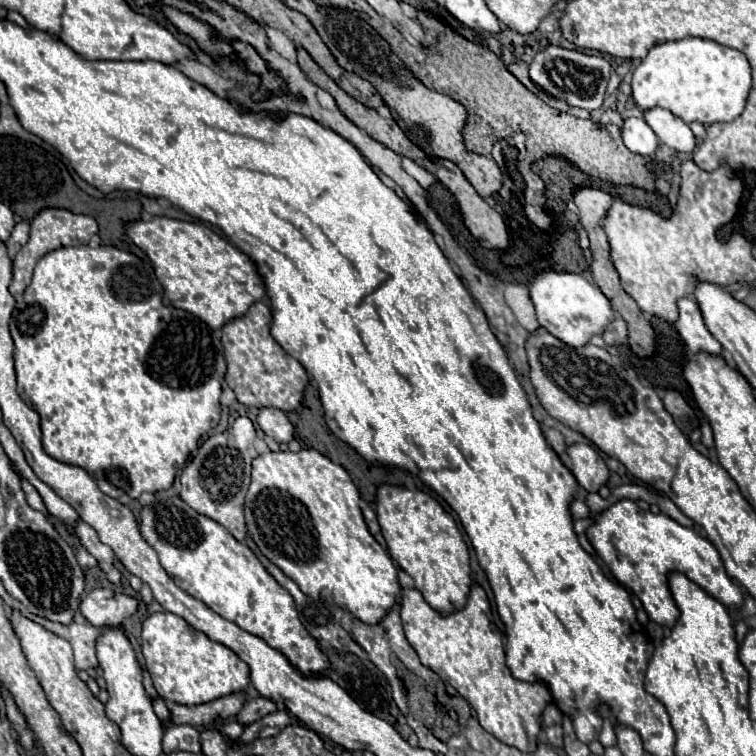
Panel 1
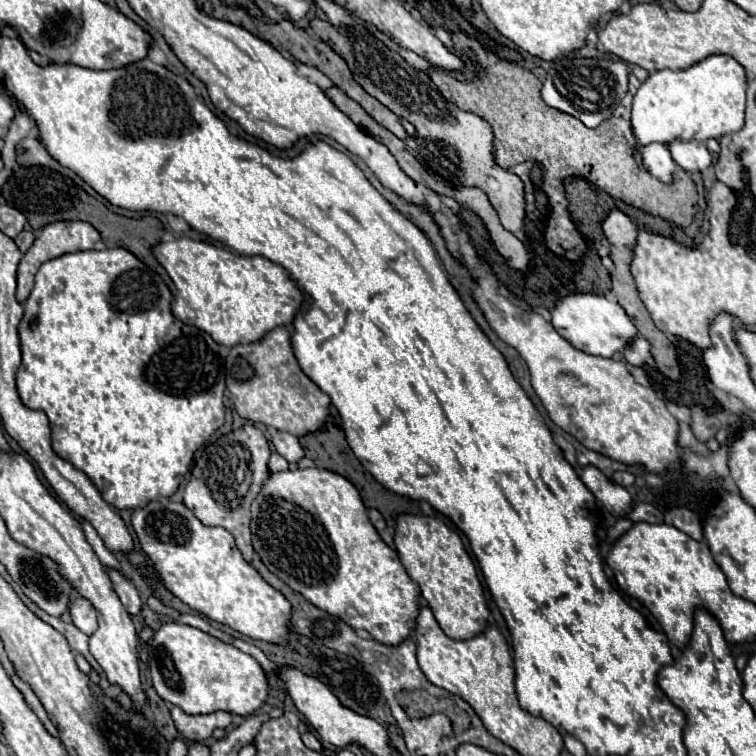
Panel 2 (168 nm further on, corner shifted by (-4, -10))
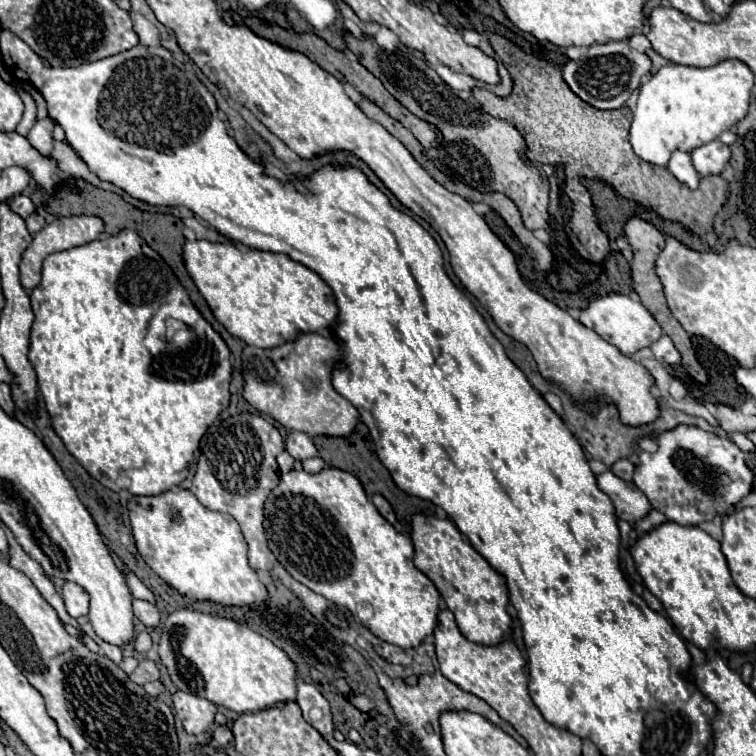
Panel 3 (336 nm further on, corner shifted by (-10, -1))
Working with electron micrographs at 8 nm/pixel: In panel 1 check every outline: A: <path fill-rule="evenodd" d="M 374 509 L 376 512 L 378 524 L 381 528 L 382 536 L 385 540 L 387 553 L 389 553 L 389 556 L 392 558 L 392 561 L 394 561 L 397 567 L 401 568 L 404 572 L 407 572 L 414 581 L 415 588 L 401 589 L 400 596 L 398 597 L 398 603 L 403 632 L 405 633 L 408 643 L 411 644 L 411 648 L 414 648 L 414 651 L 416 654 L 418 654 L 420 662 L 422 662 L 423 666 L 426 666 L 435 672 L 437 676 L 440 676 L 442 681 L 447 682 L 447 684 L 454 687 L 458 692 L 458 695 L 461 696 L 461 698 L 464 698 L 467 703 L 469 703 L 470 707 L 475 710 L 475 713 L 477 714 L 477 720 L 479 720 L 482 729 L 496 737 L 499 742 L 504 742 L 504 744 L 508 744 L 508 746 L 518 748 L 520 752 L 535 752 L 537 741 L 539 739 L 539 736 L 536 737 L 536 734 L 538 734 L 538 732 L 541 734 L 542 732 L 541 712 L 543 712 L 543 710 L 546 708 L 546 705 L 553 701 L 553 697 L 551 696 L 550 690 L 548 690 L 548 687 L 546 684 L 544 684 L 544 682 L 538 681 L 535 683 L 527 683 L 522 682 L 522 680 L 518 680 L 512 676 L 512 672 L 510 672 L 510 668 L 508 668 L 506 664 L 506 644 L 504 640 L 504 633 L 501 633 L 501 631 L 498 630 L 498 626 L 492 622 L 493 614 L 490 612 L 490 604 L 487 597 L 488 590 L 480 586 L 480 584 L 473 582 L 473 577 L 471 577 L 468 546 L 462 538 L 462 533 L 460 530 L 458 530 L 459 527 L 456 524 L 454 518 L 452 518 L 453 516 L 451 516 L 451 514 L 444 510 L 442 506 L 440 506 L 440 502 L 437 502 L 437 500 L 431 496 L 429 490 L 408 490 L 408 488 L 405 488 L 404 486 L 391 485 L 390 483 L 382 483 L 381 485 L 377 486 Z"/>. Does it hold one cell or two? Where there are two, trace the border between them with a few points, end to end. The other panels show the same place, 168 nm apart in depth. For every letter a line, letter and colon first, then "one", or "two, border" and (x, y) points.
A: two, border (473, 582), (470, 585), (465, 604), (449, 613), (443, 613), (427, 603), (415, 586)

